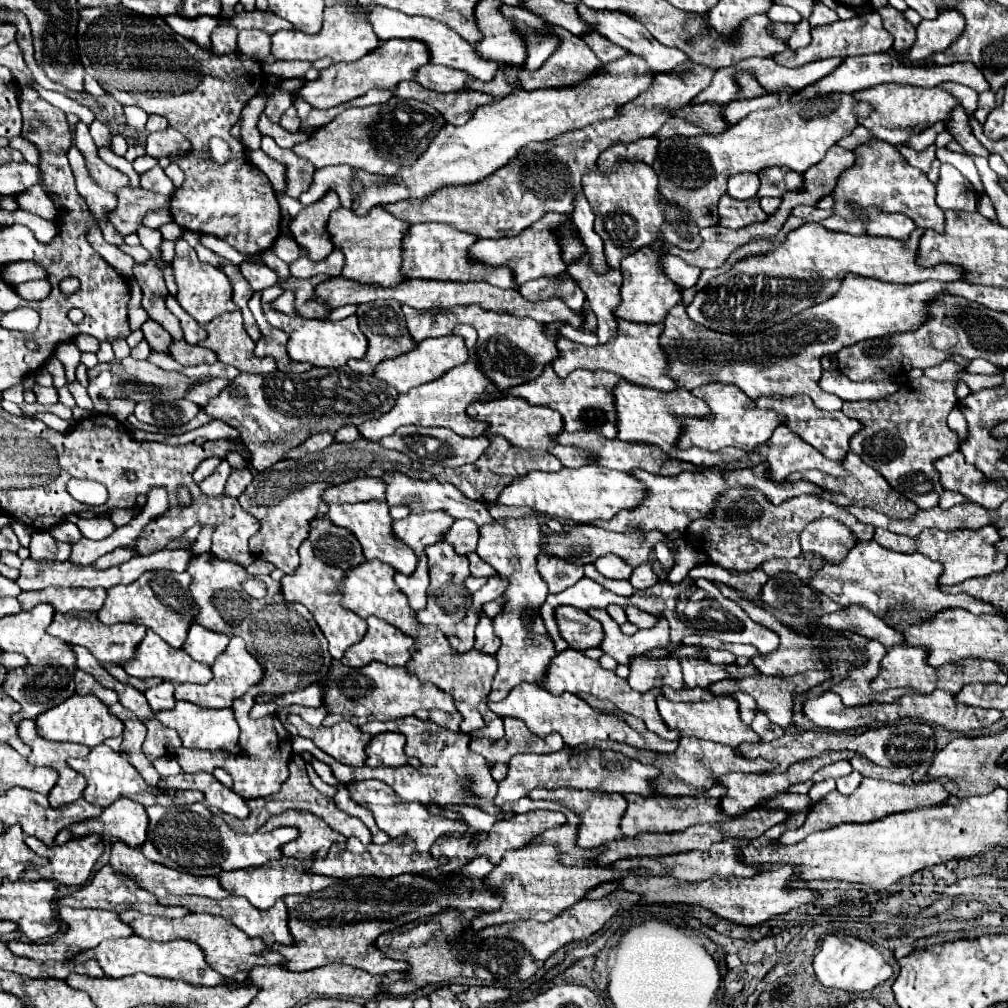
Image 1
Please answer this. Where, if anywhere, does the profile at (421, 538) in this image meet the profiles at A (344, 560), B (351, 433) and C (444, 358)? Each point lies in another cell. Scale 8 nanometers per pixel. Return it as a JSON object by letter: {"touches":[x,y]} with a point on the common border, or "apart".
{"A":"apart","B":"apart","C":"apart"}

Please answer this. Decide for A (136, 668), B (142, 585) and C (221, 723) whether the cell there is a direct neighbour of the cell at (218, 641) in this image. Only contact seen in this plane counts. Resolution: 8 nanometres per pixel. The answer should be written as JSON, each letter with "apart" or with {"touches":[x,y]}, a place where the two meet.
{"A":{"touches":[193,659]},"B":{"touches":[186,634]},"C":"apart"}

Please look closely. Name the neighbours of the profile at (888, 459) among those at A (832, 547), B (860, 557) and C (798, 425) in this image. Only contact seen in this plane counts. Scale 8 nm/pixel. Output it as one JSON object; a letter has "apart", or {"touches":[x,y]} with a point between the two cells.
{"A":"apart","B":"apart","C":{"touches":[857,431]}}

